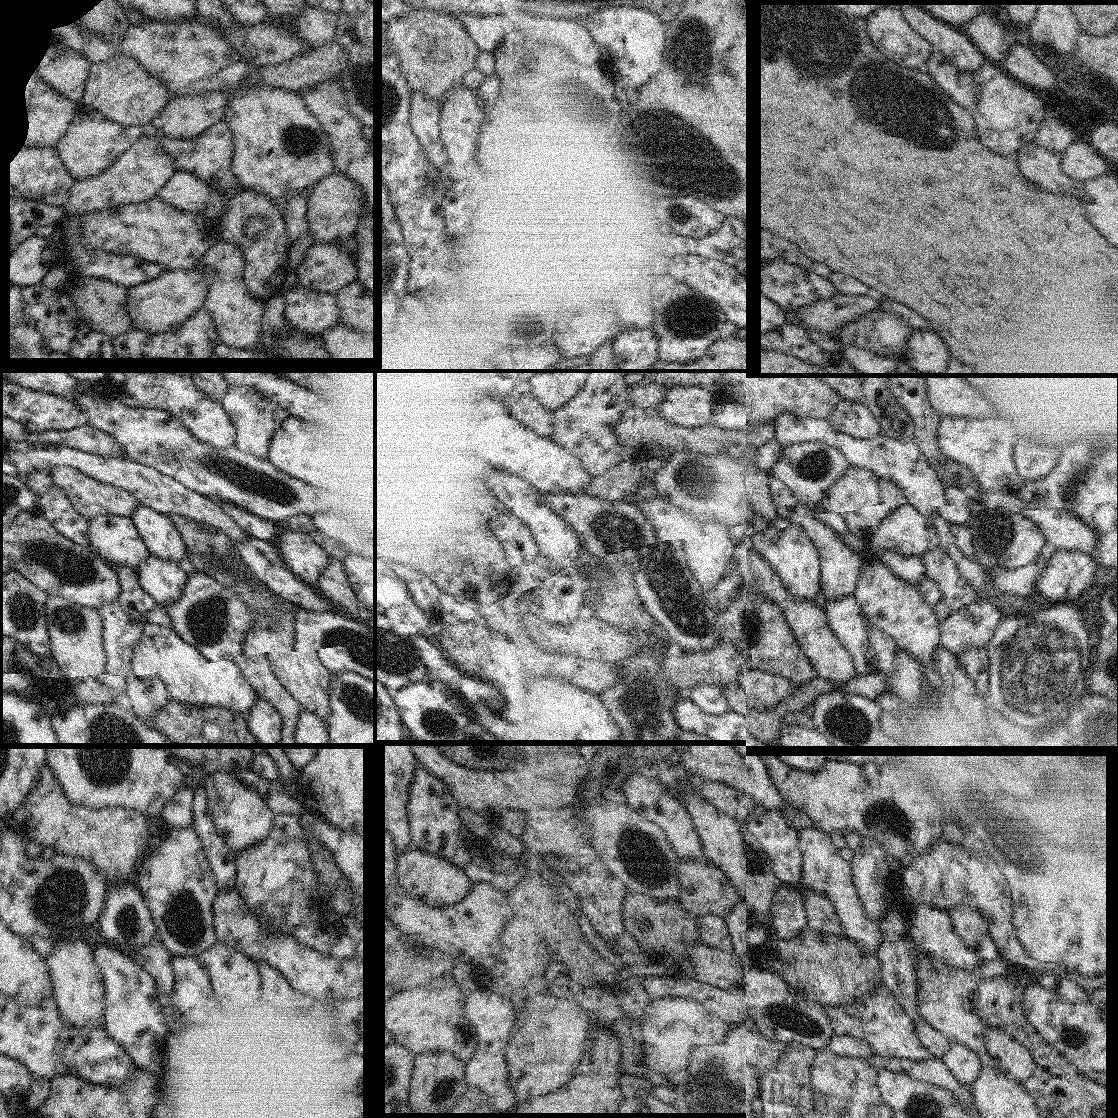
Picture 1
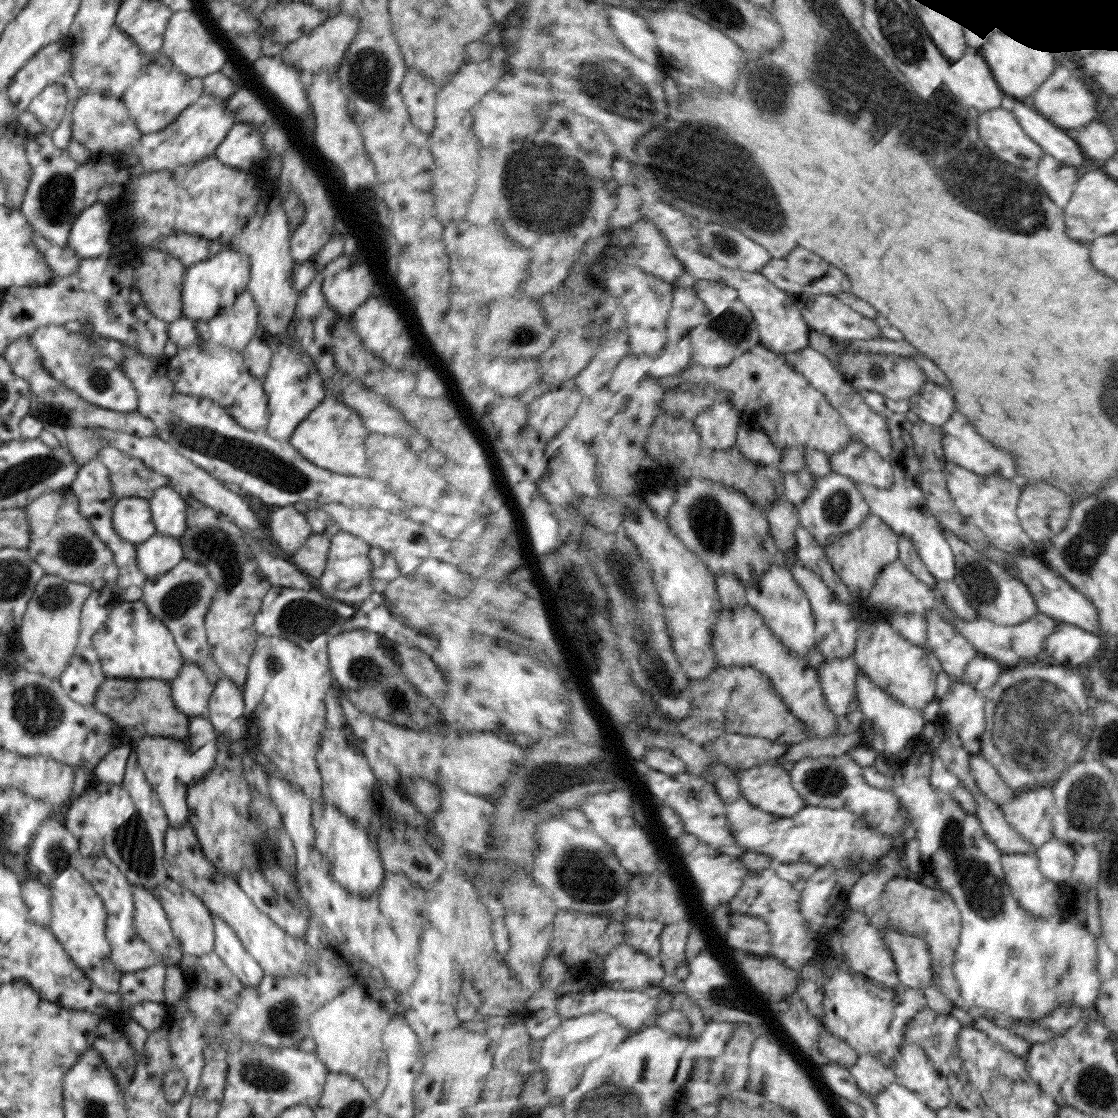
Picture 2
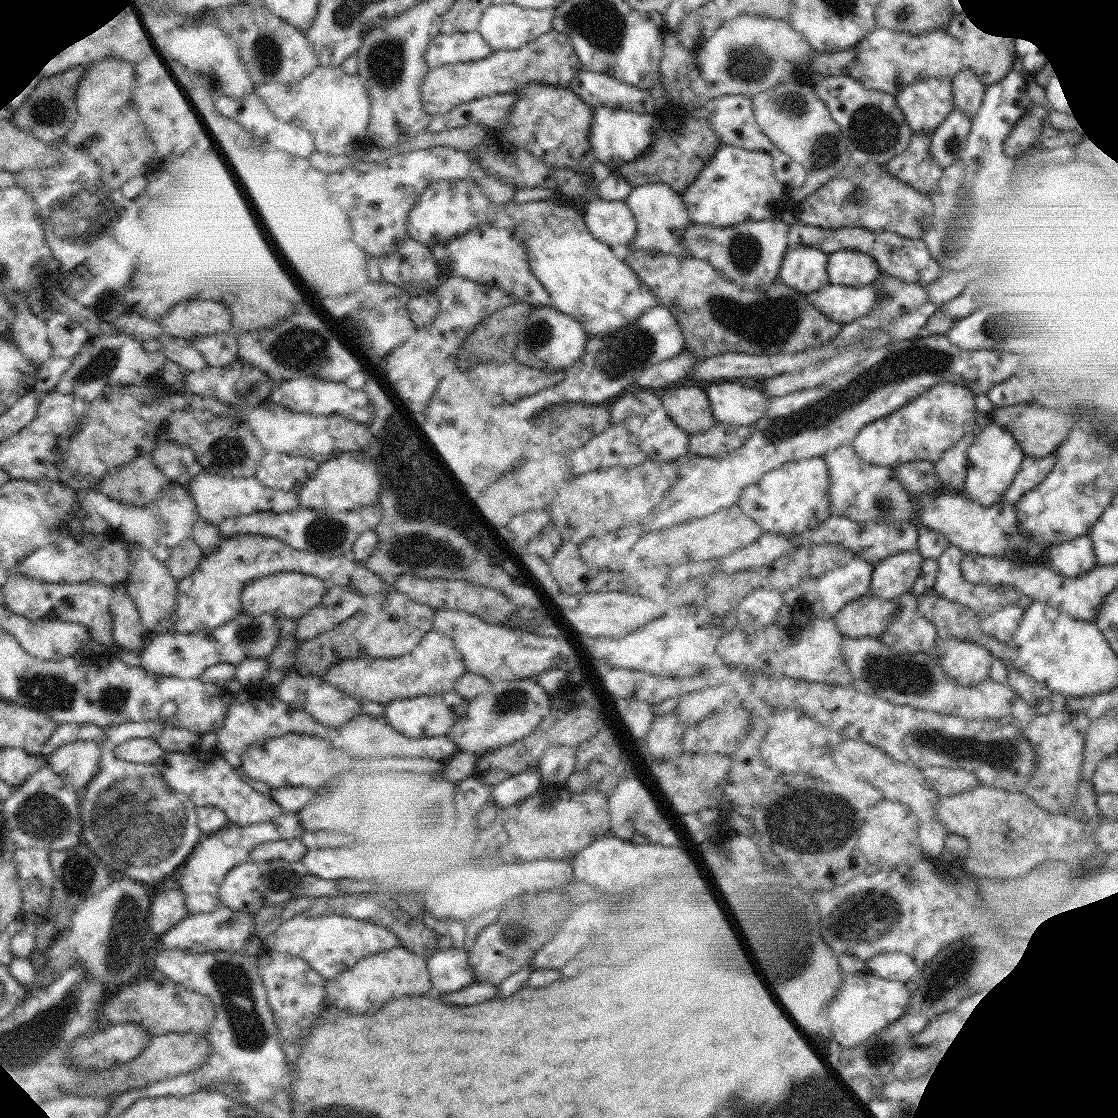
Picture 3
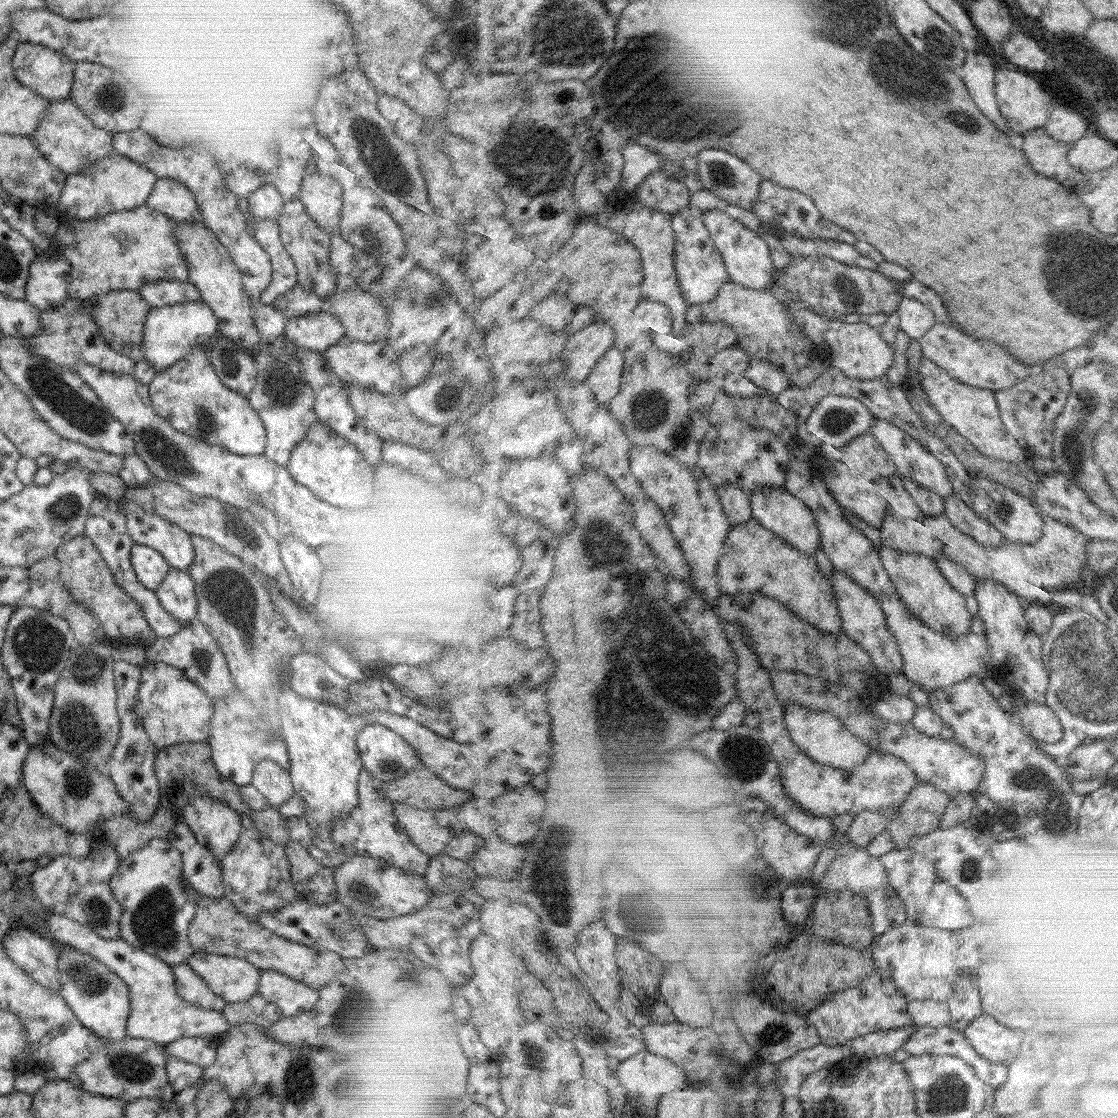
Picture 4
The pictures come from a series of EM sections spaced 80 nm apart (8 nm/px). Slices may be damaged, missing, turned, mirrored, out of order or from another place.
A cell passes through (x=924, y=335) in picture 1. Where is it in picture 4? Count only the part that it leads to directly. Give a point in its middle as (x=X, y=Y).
(x=916, y=319)

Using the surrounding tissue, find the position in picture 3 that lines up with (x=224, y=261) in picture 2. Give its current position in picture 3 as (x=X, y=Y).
(x=1001, y=492)

